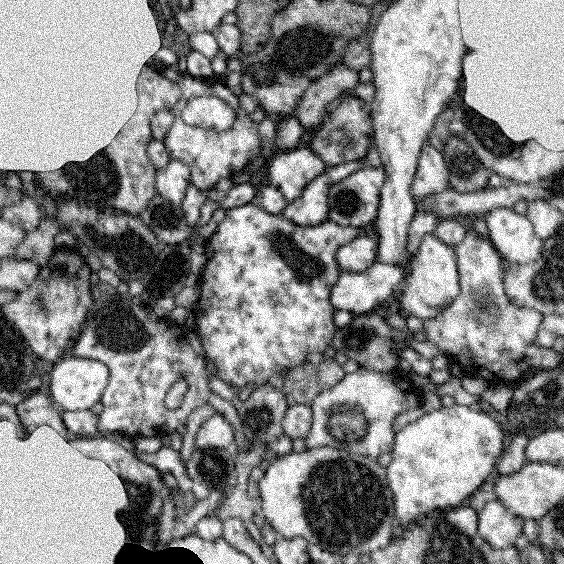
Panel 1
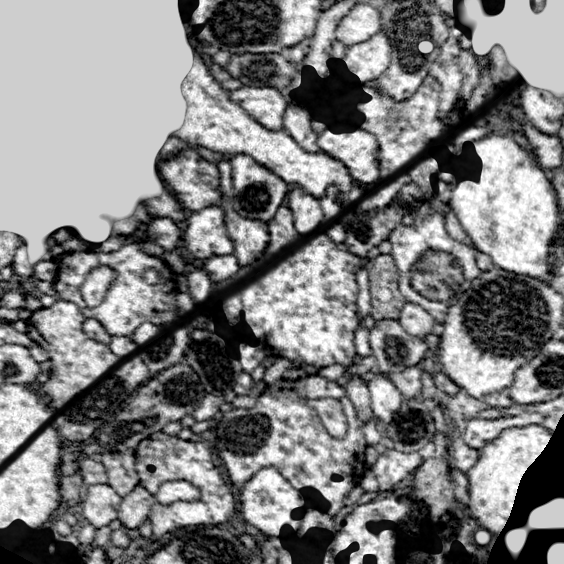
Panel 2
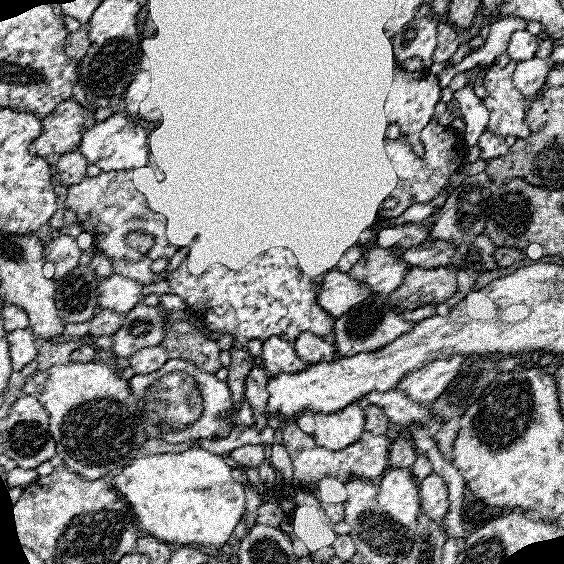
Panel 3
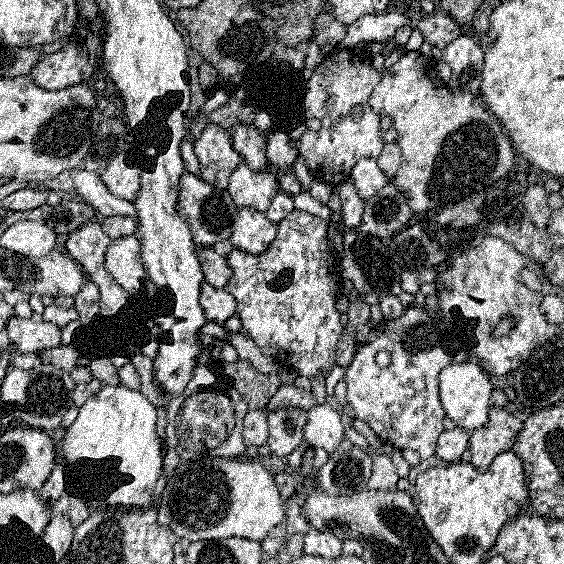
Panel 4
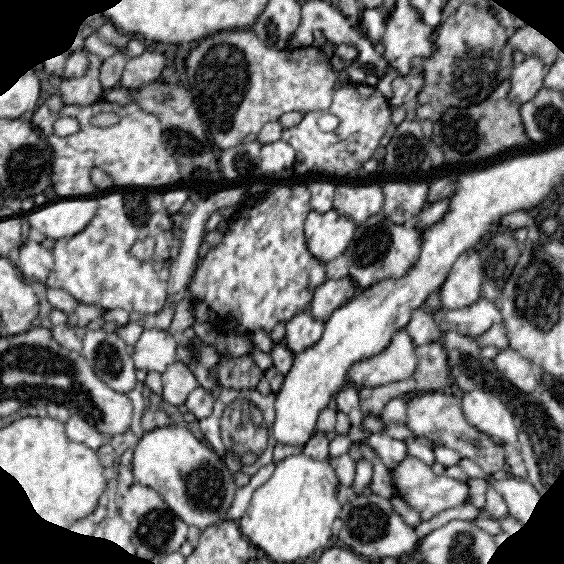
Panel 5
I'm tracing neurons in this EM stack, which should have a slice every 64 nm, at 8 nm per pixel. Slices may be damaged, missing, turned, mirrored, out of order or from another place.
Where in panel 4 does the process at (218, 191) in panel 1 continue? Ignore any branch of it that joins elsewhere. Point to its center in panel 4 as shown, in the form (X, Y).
(318, 190)

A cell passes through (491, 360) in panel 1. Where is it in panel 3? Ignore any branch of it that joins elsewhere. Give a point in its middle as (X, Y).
(311, 463)

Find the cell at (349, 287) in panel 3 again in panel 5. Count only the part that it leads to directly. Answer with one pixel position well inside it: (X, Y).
(327, 237)

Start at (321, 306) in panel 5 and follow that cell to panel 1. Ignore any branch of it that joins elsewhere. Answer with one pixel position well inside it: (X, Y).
(357, 256)

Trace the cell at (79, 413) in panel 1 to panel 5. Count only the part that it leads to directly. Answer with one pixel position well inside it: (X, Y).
(35, 262)

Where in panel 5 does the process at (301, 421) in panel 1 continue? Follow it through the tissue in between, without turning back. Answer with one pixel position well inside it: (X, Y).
(200, 404)

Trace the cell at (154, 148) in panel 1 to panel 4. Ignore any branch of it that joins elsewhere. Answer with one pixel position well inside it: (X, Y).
(389, 158)

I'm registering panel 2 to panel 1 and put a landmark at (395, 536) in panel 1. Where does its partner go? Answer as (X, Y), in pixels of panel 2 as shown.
(561, 291)

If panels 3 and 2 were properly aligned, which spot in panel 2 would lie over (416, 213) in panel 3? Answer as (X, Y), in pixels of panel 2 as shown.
(146, 250)

